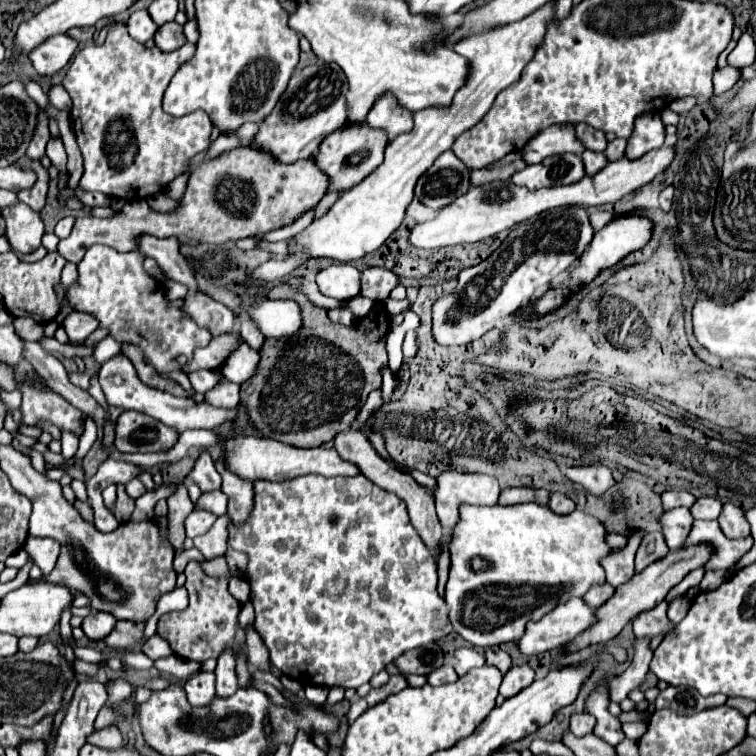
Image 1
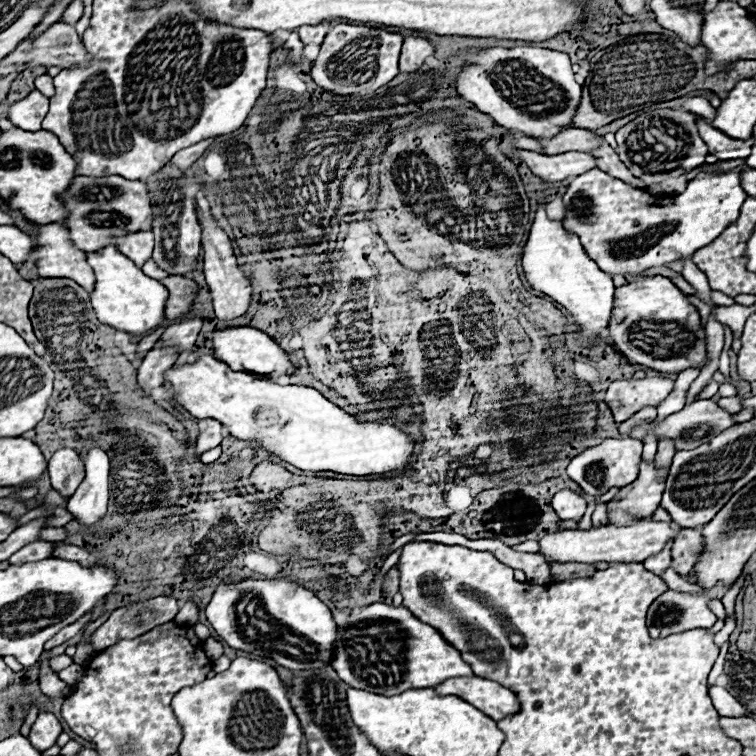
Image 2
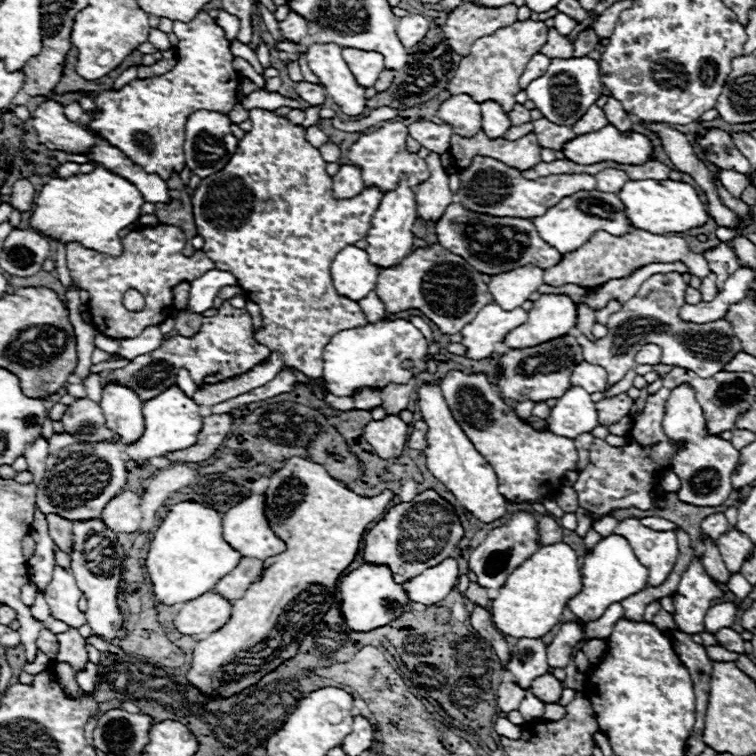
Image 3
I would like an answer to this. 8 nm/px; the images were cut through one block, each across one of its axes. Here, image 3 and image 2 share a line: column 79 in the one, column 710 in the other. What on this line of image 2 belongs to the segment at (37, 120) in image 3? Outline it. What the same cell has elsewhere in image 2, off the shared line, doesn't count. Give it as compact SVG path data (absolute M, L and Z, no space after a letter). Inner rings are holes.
M696 118L698 134L706 142L708 152L714 154L718 160L736 160L736 158L748 158L750 148L752 148L752 138L750 140L736 140L708 124L704 118Z

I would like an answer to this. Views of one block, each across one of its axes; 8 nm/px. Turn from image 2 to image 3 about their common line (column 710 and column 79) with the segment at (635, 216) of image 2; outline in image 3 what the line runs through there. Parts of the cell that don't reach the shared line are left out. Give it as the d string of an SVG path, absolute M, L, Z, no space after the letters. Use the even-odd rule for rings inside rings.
M96 166L88 174L76 174L70 178L52 178L36 196L36 208L32 214L32 228L50 234L56 240L80 242L86 248L94 248L104 254L122 254L122 244L118 232L130 226L140 216L140 206L144 198L134 184Z

